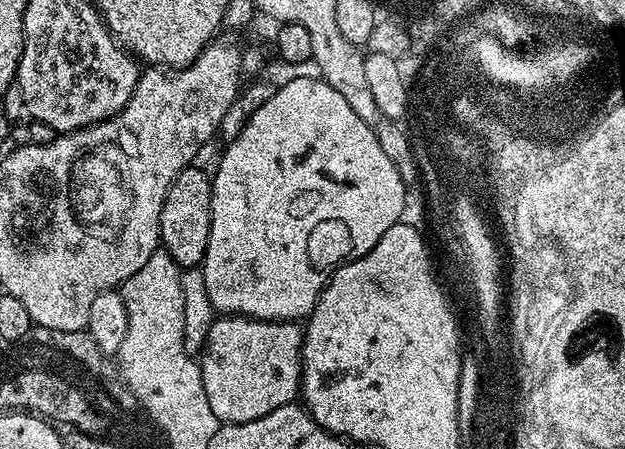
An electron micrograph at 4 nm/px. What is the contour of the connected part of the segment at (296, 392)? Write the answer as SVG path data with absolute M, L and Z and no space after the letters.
M227 314L213 319L210 334L204 343L206 358L198 358L198 362L208 362L206 368L216 368L222 372L222 380L208 380L206 386L210 388L204 389L228 394L228 424L254 422L254 418L262 418L262 414L270 414L270 410L291 404L300 396L300 355L303 345L303 327L290 320L252 320L248 316Z

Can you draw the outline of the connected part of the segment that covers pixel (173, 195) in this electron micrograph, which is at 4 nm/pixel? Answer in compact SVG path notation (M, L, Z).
M197 166L182 169L178 178L166 194L160 219L160 242L163 251L174 258L181 269L194 268L204 263L206 246L210 238L210 218L212 217L212 182L209 173L204 173Z

